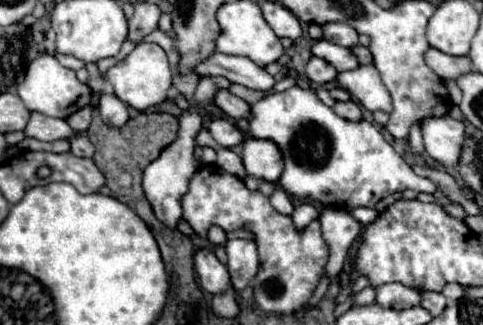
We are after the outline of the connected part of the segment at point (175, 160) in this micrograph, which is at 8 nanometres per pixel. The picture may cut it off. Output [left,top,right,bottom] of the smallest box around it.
[143,107,201,229]

